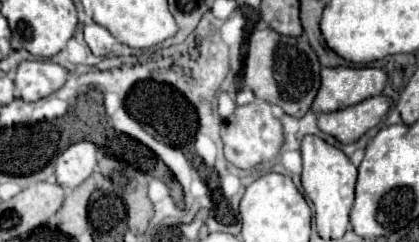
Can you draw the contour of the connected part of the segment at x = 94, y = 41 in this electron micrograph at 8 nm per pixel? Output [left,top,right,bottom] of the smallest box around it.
[84,23,116,57]

